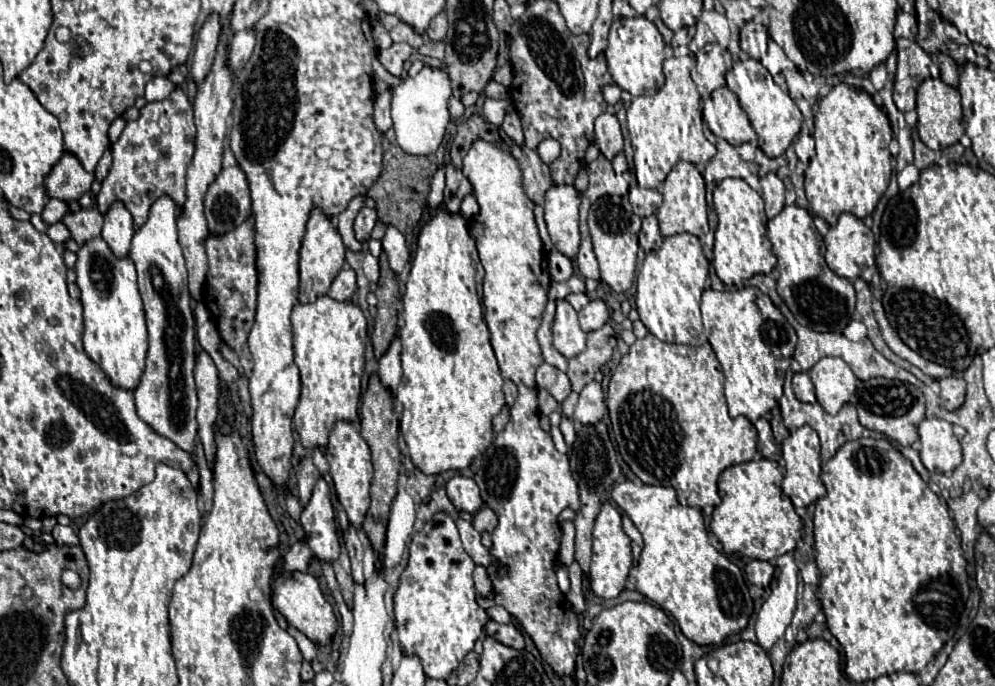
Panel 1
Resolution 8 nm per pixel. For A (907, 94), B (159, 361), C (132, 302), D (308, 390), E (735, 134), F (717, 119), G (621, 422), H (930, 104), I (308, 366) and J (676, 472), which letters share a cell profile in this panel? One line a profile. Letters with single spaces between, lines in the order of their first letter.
A
B
C
D I
E F
G J
H

